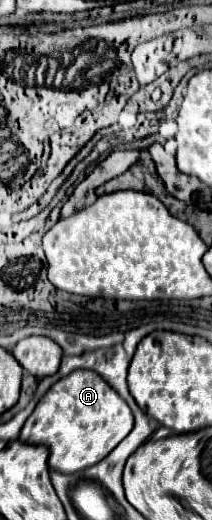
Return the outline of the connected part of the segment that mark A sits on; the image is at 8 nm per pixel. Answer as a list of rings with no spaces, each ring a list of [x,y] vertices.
[[[76,370],[60,378],[36,404],[26,420],[20,440],[26,444],[44,444],[50,450],[48,466],[52,470],[74,474],[104,460],[132,430],[134,420],[124,398],[92,370]]]

